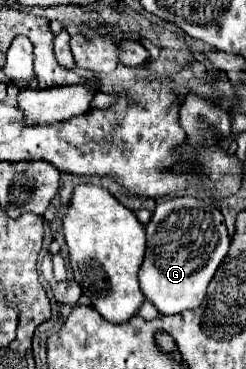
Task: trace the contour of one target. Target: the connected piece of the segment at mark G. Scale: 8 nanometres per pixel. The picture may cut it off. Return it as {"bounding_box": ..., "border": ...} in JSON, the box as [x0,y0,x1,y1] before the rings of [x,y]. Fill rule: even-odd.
{"bounding_box":[140,197,230,315],"border":[[[174,197],[158,203],[146,225],[146,257],[140,267],[140,289],[162,315],[196,309],[206,297],[206,287],[228,253],[230,237],[218,207],[194,197]]]}

